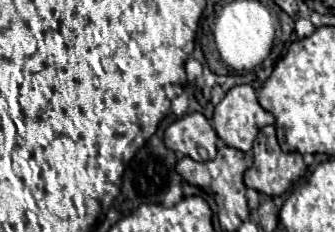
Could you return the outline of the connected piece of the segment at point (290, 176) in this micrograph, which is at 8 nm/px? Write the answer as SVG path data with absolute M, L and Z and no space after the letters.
M273 126L259 130L253 144L253 166L245 172L245 186L267 196L279 196L307 172L301 154L283 152Z

